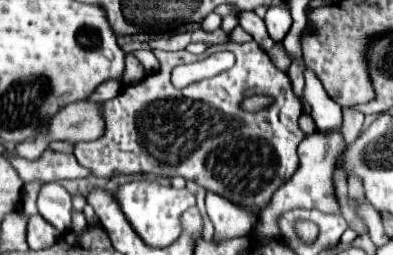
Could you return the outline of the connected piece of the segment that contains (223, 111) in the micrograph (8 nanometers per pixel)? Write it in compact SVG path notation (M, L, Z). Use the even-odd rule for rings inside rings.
M225 43L209 47L215 51L233 51L235 53L235 65L229 71L223 71L221 75L215 75L211 79L201 79L185 89L175 89L171 85L171 69L181 63L191 63L197 59L203 59L215 51L205 51L203 55L193 55L189 51L159 51L153 49L159 71L147 75L143 81L135 85L127 85L115 99L101 105L101 115L105 121L105 133L95 141L75 143L75 157L83 167L89 167L93 175L97 177L111 177L113 171L121 173L149 173L155 177L183 177L187 181L195 181L197 185L205 187L211 193L217 193L237 207L243 207L251 213L261 213L273 193L293 177L293 173L299 167L297 159L297 145L303 141L305 133L299 129L297 119L301 115L301 99L293 93L291 79L287 73L279 71L269 55L255 43ZM253 95L267 95L273 99L273 103L267 109L249 113L241 109L241 101L253 97Z

